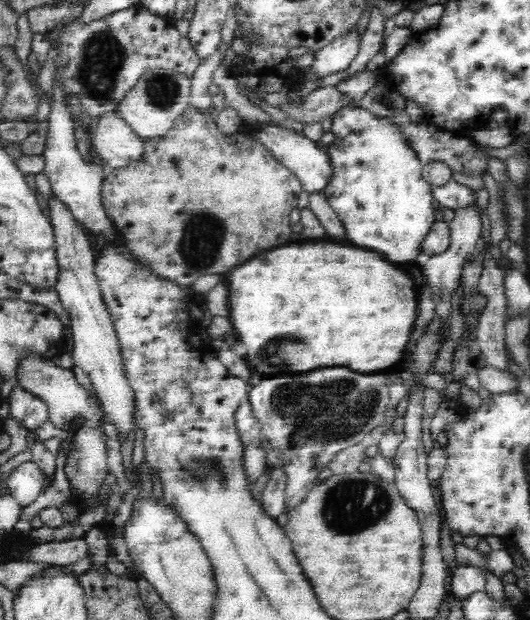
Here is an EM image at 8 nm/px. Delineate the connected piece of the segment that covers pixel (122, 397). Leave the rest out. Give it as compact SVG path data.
M56 197L49 200L48 204L50 204L51 222L55 234L55 253L57 256L57 265L59 266L55 290L59 295L59 300L62 302L62 307L64 308L64 311L66 311L66 315L70 318L70 328L73 334L72 342L74 343L72 354L75 361L74 364L88 373L90 380L94 383L94 387L96 387L96 391L98 391L98 395L100 395L102 401L104 401L105 413L115 418L115 422L123 428L119 439L122 440L122 436L125 436L128 432L132 431L135 426L131 411L131 390L130 387L127 386L125 376L123 375L121 353L115 328L110 314L106 311L106 308L102 303L100 289L98 289L98 283L96 283L96 278L93 273L96 264L97 250L93 247L93 243L86 232L74 222L70 211L64 204L57 200Z

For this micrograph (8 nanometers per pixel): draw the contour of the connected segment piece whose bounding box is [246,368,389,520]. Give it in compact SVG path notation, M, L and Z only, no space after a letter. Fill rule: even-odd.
M316 368L312 372L264 377L249 390L246 401L258 420L262 437L282 454L285 462L288 480L283 520L317 484L316 476L336 452L358 444L381 426L389 394L388 382L382 378L385 374L378 374L358 374L348 368Z

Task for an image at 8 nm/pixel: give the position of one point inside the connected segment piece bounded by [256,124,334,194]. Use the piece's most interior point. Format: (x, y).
(312, 164)

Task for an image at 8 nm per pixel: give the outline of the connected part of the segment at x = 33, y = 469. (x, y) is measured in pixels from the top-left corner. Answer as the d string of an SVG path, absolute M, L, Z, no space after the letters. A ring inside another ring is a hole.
M30 459L12 469L7 479L7 488L8 495L19 505L25 506L44 491L45 480L38 465Z

